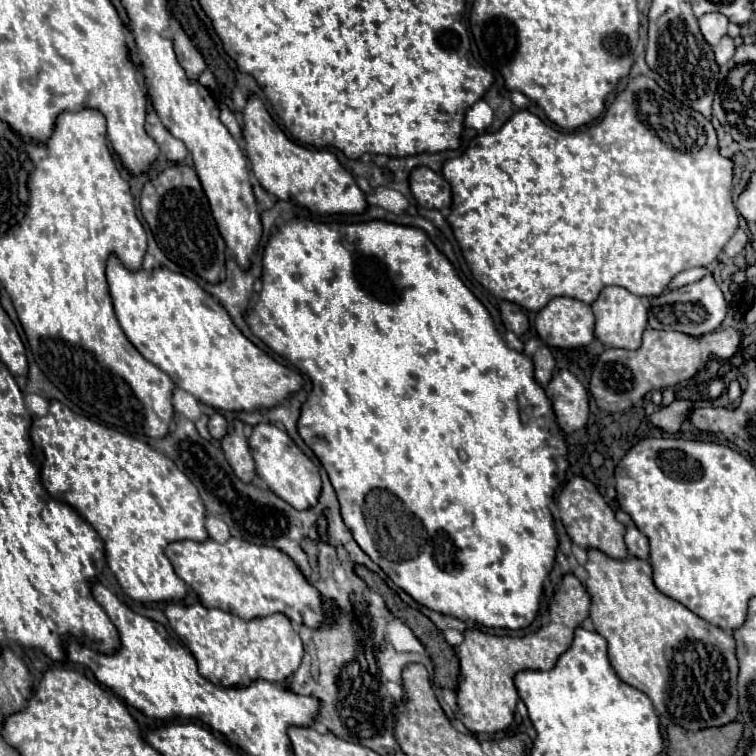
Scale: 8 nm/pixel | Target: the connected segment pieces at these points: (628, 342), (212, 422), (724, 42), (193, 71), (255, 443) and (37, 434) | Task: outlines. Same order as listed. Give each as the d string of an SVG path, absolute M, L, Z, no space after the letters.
M605 287L599 297L591 303L595 315L595 337L605 347L621 347L621 349L639 349L641 335L647 327L647 307L641 297L629 293L623 287Z
M215 413L209 419L209 433L213 439L223 439L227 433L227 419L221 413Z
M725 35L725 37L721 39L721 43L719 43L713 51L715 51L715 61L717 61L719 65L725 65L725 61L729 61L729 57L733 57L733 53L735 53L733 39Z
M177 27L177 31L173 33L173 45L175 45L179 65L185 69L191 81L197 81L199 75L205 71L205 61L181 27Z
M259 423L249 439L249 449L255 459L259 479L283 501L295 509L309 509L317 505L321 495L321 477L317 465L295 445L295 441L273 423Z
M51 401L45 417L33 419L31 441L35 455L41 461L41 483L61 503L73 507L105 541L107 565L115 573L121 589L135 601L181 601L187 597L189 587L173 571L165 555L165 547L175 541L205 541L205 505L197 487L177 469L177 465L163 453L151 449L147 443L121 435L115 429L99 425L87 417L75 415L59 401Z

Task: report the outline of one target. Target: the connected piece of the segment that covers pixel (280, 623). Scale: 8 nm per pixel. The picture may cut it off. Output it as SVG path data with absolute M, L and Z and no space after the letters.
M169 603L165 615L171 629L183 639L183 645L195 655L199 673L217 687L247 687L257 679L281 683L301 665L303 643L295 625L281 613L245 621L221 609L207 609L201 603Z

